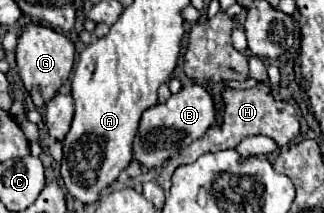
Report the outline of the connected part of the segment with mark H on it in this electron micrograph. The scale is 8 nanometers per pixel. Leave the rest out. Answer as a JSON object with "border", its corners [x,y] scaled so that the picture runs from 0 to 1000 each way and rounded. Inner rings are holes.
{"border":[[[796,394],[790,413],[772,413],[772,423],[722,423],[722,413],[704,413],[698,441],[691,441],[691,479],[698,479],[698,507],[691,507],[691,573],[679,592],[660,592],[636,620],[636,638],[623,638],[617,657],[605,657],[593,685],[568,695],[549,732],[525,742],[494,826],[488,826],[488,864],[506,883],[506,892],[525,892],[525,845],[531,845],[531,817],[549,779],[568,779],[568,770],[593,770],[605,742],[617,742],[623,723],[642,723],[642,714],[673,714],[673,704],[704,704],[704,695],[728,695],[735,667],[759,638],[784,638],[784,629],[809,629],[809,638],[827,638],[840,648],[858,695],[877,695],[889,685],[914,638],[920,638],[920,610],[926,610],[926,582],[920,582],[920,535],[914,516],[870,479],[870,469],[852,469],[840,460],[833,423],[815,404],[815,394]]]}

